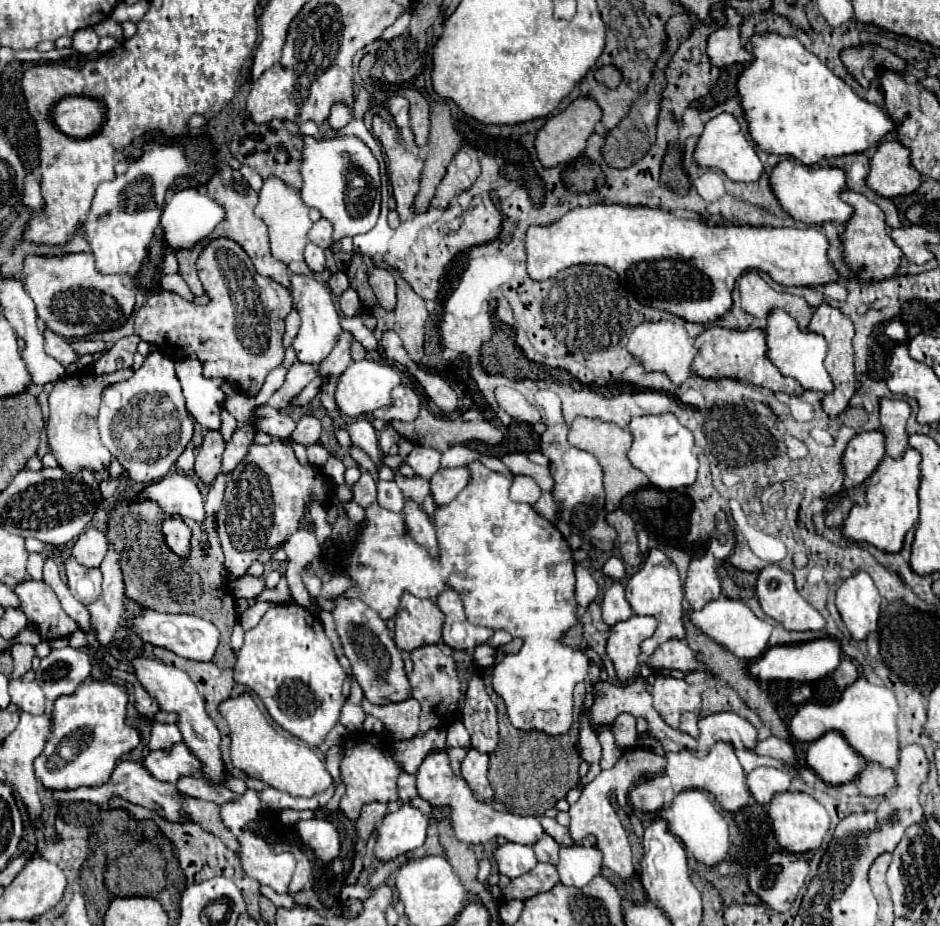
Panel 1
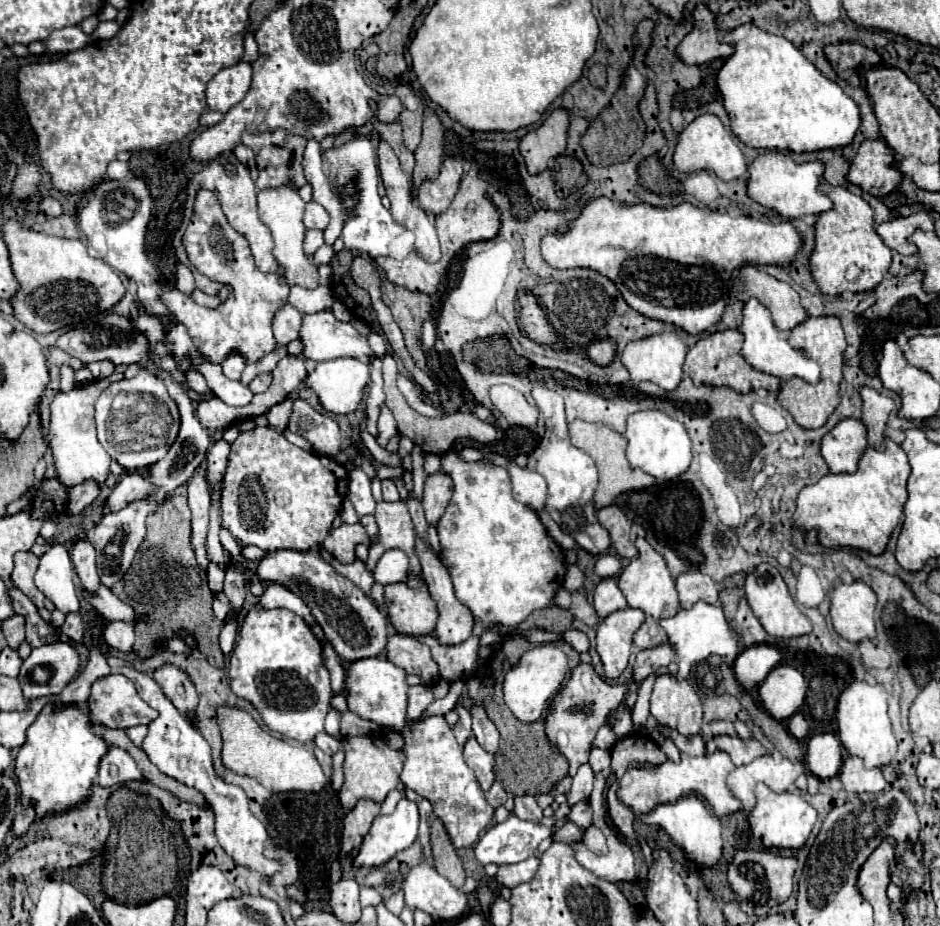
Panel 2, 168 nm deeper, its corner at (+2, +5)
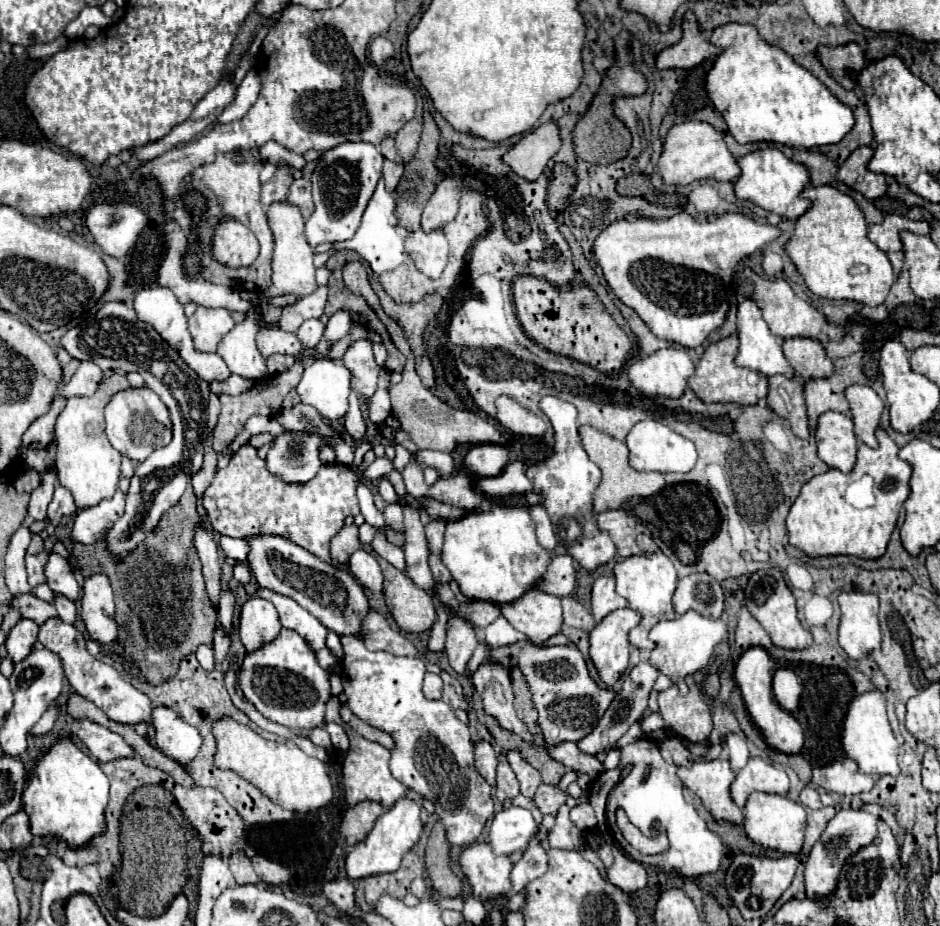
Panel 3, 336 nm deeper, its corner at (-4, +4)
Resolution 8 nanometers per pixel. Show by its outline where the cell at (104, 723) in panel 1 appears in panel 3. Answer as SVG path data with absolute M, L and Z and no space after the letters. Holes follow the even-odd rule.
M60 740L38 760L34 776L30 778L22 794L22 802L26 814L30 816L30 826L34 836L54 836L58 840L64 840L72 848L82 848L90 844L92 838L104 834L106 830L104 810L108 806L108 778L88 754L76 748L72 740Z

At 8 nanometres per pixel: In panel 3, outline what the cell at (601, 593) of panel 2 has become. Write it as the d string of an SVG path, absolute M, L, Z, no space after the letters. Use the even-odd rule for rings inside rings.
M602 576L592 586L592 600L590 600L590 612L596 622L600 622L604 616L618 608L626 608L628 602L614 590L614 578Z

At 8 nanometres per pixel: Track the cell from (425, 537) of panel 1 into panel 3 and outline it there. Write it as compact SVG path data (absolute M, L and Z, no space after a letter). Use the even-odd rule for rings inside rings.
M452 614L448 622L448 638L446 638L446 656L450 660L450 666L454 668L456 674L464 674L468 660L472 658L474 650L478 646L474 628L466 622L460 620L458 616Z

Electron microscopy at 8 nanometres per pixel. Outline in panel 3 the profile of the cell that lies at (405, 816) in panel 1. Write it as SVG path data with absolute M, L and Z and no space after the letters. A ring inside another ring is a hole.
M400 798L388 812L384 812L376 820L370 834L348 852L348 856L346 856L348 878L358 880L358 878L366 878L366 876L396 872L402 862L402 856L406 852L410 852L410 848L418 842L420 832L422 832L420 804L414 800L408 800L408 798Z

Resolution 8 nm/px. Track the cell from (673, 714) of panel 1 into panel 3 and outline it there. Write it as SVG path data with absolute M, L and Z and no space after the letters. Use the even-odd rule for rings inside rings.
M672 686L670 690L658 694L658 704L666 726L674 728L690 742L708 742L712 732L712 718L708 704L698 692L690 690L686 696L680 696L678 688Z

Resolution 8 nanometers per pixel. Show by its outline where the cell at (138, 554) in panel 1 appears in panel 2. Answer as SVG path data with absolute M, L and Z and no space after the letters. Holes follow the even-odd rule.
M173 495L166 503L162 503L152 515L146 519L146 537L130 571L122 581L114 586L114 593L130 605L146 611L150 615L150 623L136 625L136 643L134 651L140 657L152 657L156 651L154 641L158 637L170 639L170 627L186 627L198 635L198 651L214 667L224 667L224 653L218 645L218 635L222 631L222 621L214 617L212 599L214 593L208 587L208 579L204 569L200 569L194 547L192 547L192 515L188 507L187 496Z

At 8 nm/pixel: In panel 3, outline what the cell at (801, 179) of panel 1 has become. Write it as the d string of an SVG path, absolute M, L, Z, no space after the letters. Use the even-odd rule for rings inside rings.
M764 148L764 150L754 150L738 160L738 166L742 174L734 182L734 192L742 200L750 200L756 206L778 214L780 218L796 220L810 208L810 200L800 198L800 192L804 186L810 182L808 180L808 170L802 164L796 164L788 160L780 150L776 148Z

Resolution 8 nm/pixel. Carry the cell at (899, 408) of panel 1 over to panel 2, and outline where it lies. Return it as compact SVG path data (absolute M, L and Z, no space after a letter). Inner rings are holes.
M862 387L862 399L864 399L864 409L862 409L862 423L868 429L868 443L870 447L882 451L884 439L886 439L886 427L888 427L888 415L896 409L894 399L880 395L878 391L870 387Z

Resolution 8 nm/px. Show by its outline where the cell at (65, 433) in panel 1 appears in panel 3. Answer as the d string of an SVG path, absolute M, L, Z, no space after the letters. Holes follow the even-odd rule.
M114 374L104 378L98 390L86 398L70 398L56 420L56 470L58 482L70 490L78 508L92 508L102 500L114 496L120 480L120 452L108 442L104 434L104 408L110 398L130 388L126 376Z

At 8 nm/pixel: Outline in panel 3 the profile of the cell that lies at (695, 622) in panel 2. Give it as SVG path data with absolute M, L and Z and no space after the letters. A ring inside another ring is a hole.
M686 612L684 616L678 616L674 620L666 620L656 624L650 634L650 640L654 640L654 648L650 652L648 662L658 668L660 674L666 674L673 684L679 688L680 694L685 695L689 689L684 681L686 674L694 674L702 670L708 664L708 658L718 642L724 640L724 622L700 616L698 612Z

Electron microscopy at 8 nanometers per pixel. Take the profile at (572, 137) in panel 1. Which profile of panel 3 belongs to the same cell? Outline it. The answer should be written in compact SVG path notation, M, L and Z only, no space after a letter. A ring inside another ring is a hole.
M546 122L532 132L526 132L522 140L502 156L502 162L524 180L536 180L558 150L558 126L554 122Z

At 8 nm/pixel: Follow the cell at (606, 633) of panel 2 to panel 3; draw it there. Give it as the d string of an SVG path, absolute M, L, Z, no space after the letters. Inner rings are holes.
M630 608L610 612L590 632L590 658L606 686L614 686L628 666L628 632L640 622L640 614Z

